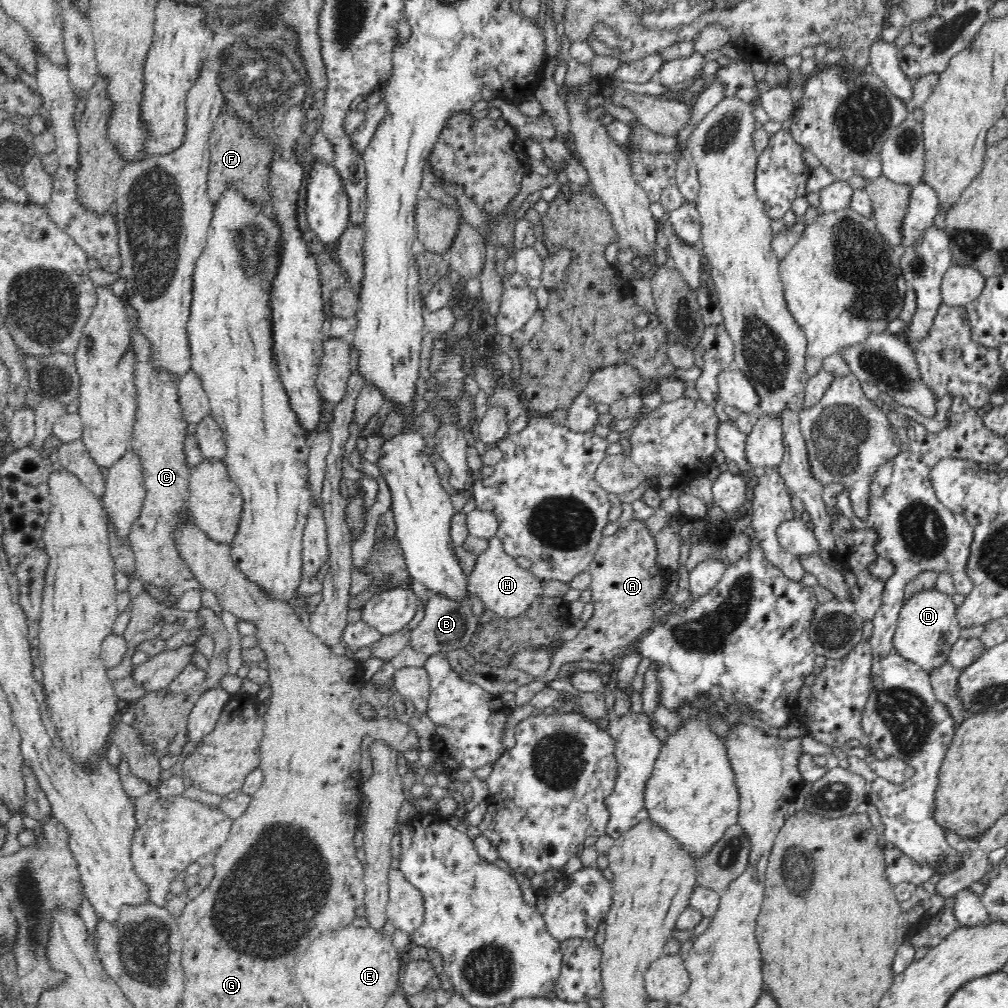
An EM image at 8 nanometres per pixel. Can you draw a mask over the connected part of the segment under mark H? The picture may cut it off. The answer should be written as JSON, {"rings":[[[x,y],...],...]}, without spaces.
{"rings":[[[497,536],[489,540],[489,547],[477,556],[474,568],[468,574],[471,592],[477,594],[486,609],[505,617],[524,612],[541,591],[541,581],[530,569],[518,566],[516,559],[506,554]]]}

